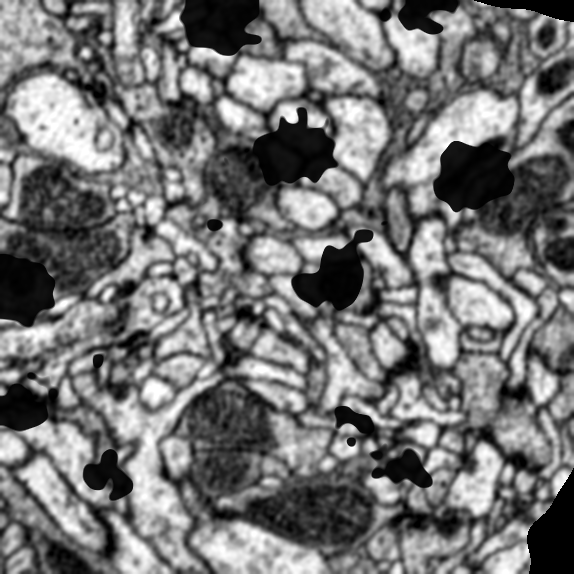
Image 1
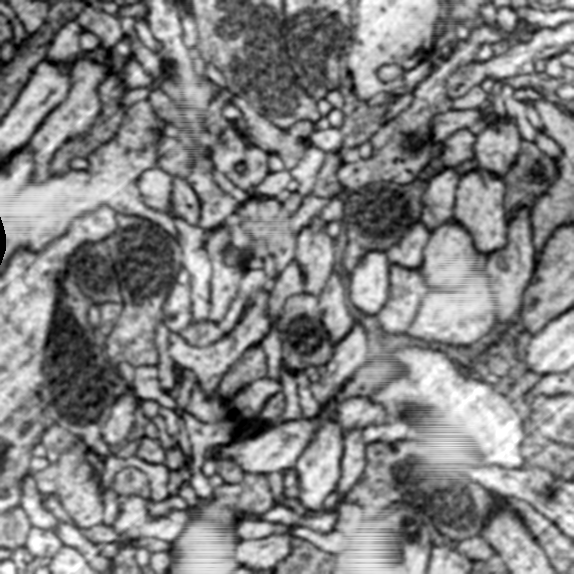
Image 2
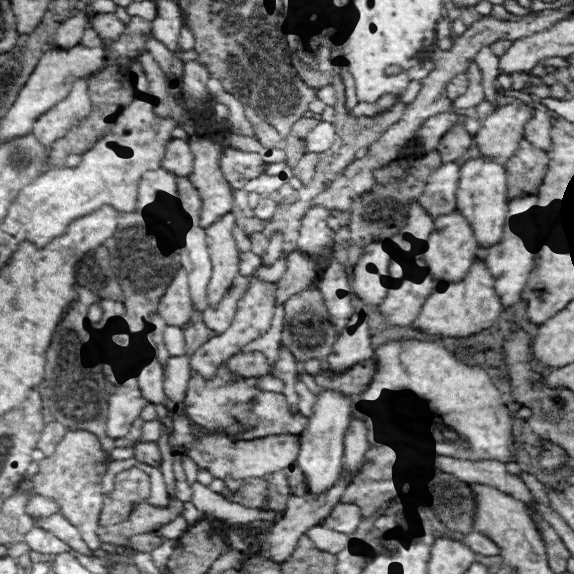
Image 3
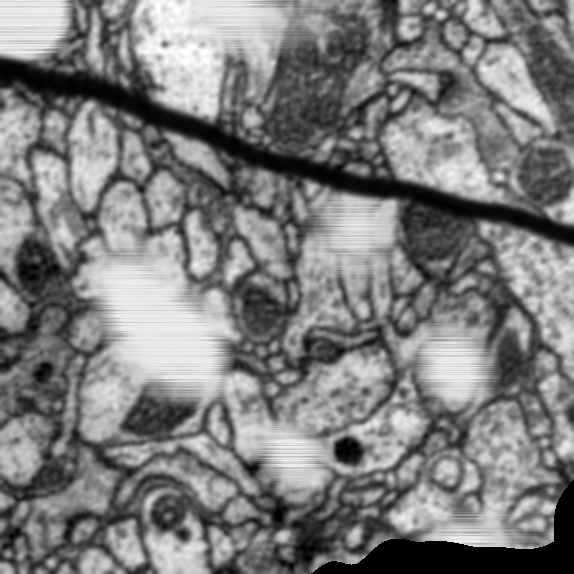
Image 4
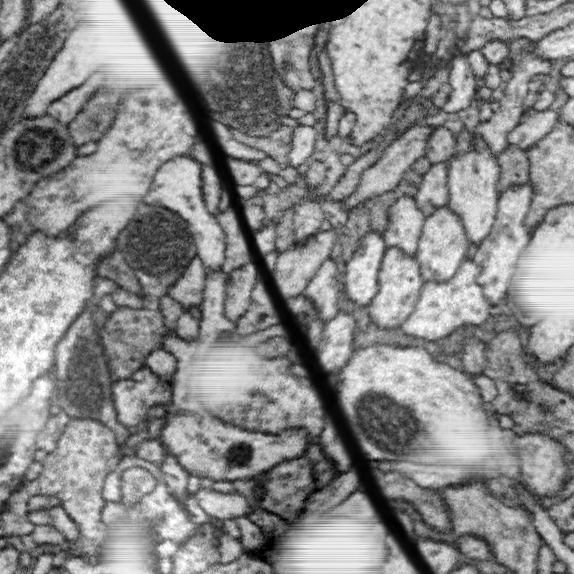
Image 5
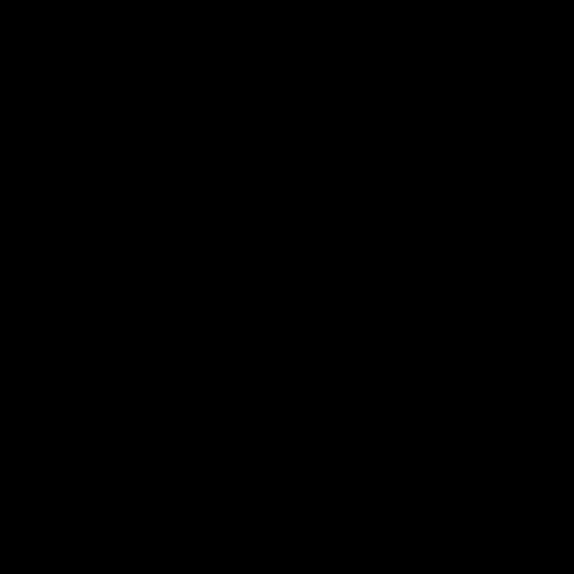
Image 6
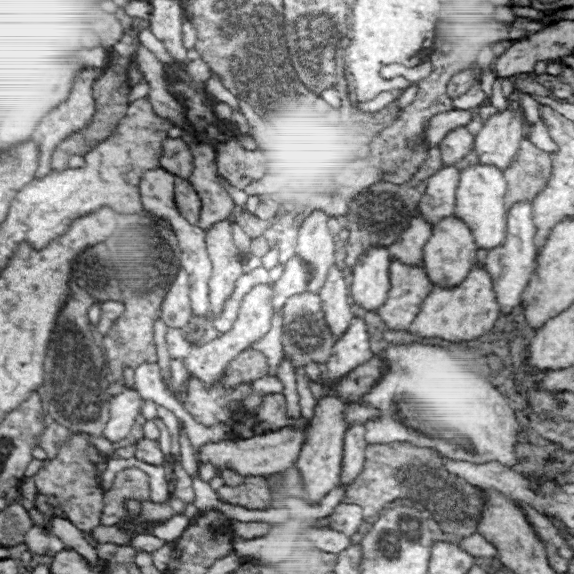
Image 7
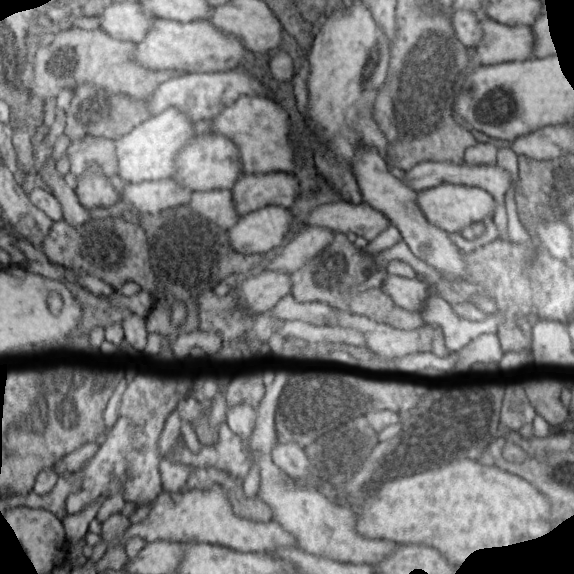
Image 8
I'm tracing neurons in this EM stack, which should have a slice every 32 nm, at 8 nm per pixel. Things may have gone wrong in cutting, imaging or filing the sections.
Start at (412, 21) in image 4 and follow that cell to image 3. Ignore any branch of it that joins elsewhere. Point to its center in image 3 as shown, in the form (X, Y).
(148, 10)

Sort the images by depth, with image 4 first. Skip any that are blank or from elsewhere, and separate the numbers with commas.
4, 5, 3, 7, 2, 1, 8

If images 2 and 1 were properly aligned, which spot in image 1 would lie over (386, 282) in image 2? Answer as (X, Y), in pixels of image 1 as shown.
(306, 190)

